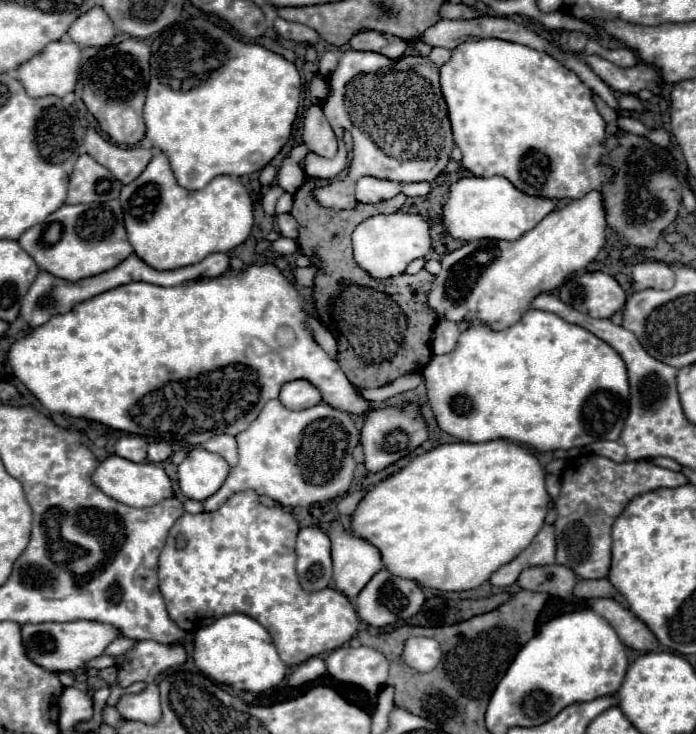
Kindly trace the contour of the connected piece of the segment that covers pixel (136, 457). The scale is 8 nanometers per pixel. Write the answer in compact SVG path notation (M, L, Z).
M127 434L117 440L115 454L121 458L127 458L131 462L143 462L147 456L147 442L141 436Z

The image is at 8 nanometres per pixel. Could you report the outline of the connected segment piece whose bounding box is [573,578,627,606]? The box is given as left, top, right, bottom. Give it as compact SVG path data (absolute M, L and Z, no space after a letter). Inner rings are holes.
M597 578L597 580L579 580L573 590L575 598L591 600L591 598L615 598L623 606L627 606L625 598L613 588L613 584L607 578Z

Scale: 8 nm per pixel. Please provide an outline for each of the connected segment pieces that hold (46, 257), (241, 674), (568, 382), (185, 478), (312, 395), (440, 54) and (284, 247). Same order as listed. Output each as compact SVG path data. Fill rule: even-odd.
M109 200L105 204L75 204L75 206L63 204L45 222L29 228L19 238L19 244L39 264L39 268L65 280L81 280L97 276L105 270L115 268L133 252L133 246L127 240L123 224L123 210L117 200ZM55 224L61 230L57 238L53 236Z
M233 612L217 618L213 624L195 632L193 644L195 666L213 680L233 686L235 690L265 692L269 688L279 686L285 678L287 666L281 662L269 632L247 614Z
M527 310L519 322L515 322L513 326L505 328L505 330L493 330L487 324L475 324L469 326L465 332L461 332L457 346L453 348L453 352L443 354L443 356L431 356L429 364L423 368L423 376L425 376L425 384L427 384L427 396L429 396L429 404L431 410L437 418L437 424L443 432L451 434L453 438L461 440L461 442L489 442L489 440L497 440L497 438L505 438L505 440L513 440L517 444L529 446L533 450L567 450L573 446L587 446L591 442L597 440L605 440L609 438L609 422L611 422L611 440L619 438L621 434L621 426L629 414L629 382L627 382L627 370L625 370L625 362L621 362L621 356L607 344L601 342L601 338L597 338L595 334L591 334L589 330L577 326L577 324L569 324L563 318L549 314L549 312L541 312L541 310Z
M201 446L193 448L179 464L179 488L191 500L207 500L225 482L229 464Z
M293 380L281 388L279 400L289 410L303 410L303 408L311 408L319 404L321 392L307 380Z
M433 48L429 54L429 60L435 62L437 66L443 66L449 58L451 58L451 50L447 50L447 48Z
M279 238L273 242L273 250L279 252L279 254L293 254L297 250L297 240L293 238Z

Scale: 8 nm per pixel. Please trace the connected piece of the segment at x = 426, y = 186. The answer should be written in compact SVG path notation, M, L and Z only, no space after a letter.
M415 182L415 184L403 184L403 194L407 196L427 196L431 190L429 182Z

